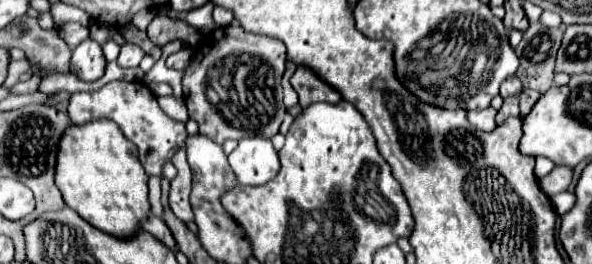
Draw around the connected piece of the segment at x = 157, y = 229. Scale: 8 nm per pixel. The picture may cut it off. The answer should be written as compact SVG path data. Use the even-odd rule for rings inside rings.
M151 216L151 218L147 218L145 222L143 222L143 232L149 232L149 234L153 234L159 242L163 242L167 248L175 248L177 244L175 244L175 238L171 236L171 230L165 226L165 222L161 220L161 218L157 218L157 216Z

